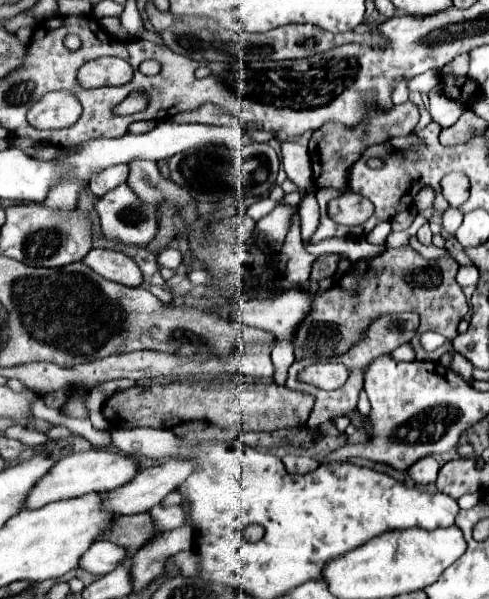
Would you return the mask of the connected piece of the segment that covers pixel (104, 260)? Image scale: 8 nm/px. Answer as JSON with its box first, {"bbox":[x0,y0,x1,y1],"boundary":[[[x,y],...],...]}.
{"bbox":[84,249,142,287],"boundary":[[[92,249],[84,259],[84,265],[106,277],[108,281],[122,283],[126,287],[142,285],[142,271],[138,265],[124,253],[112,249]]]}

